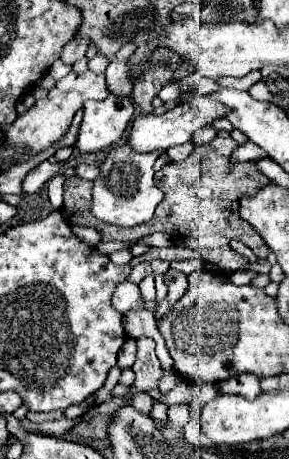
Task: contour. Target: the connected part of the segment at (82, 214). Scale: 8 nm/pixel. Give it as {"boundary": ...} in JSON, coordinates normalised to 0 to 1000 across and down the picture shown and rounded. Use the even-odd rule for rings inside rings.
{"boundary":[[[751,294],[723,316],[675,320],[668,333],[640,351],[585,355],[571,368],[536,377],[543,407],[571,420],[564,438],[543,447],[536,468],[522,481],[467,495],[426,497],[370,490],[356,481],[336,481],[315,464],[315,407],[322,399],[280,386],[232,386],[225,390],[225,442],[211,451],[211,464],[242,490],[308,490],[356,508],[349,525],[419,525],[419,529],[460,529],[502,512],[557,505],[592,512],[609,536],[654,538],[689,547],[709,569],[744,573],[772,586],[834,586],[855,577],[855,569],[820,556],[799,538],[799,521],[841,525],[896,564],[917,564],[931,556],[931,538],[896,516],[896,508],[848,486],[827,473],[827,434],[889,425],[896,412],[910,412],[931,390],[889,368],[882,351],[848,355],[799,355],[792,342],[820,312],[792,294]]]}

